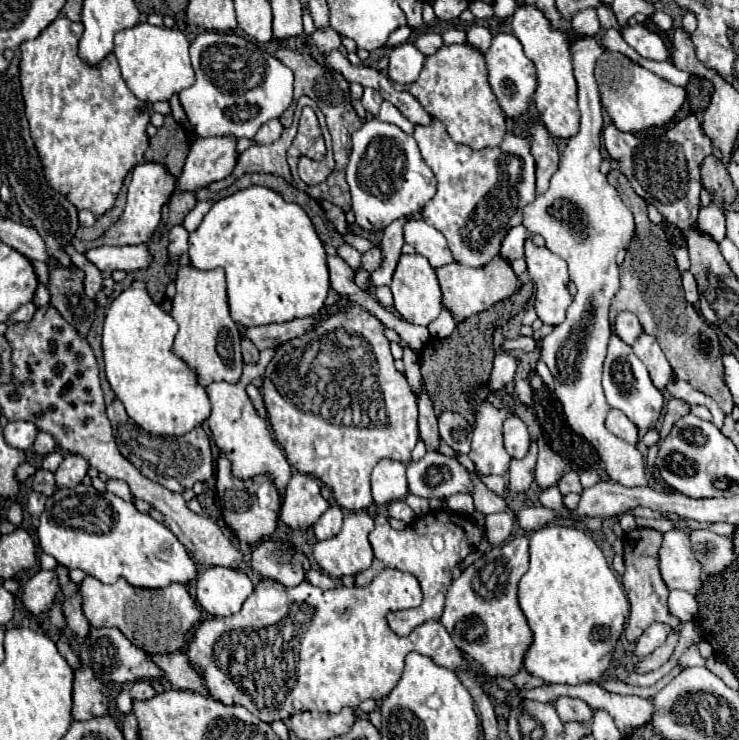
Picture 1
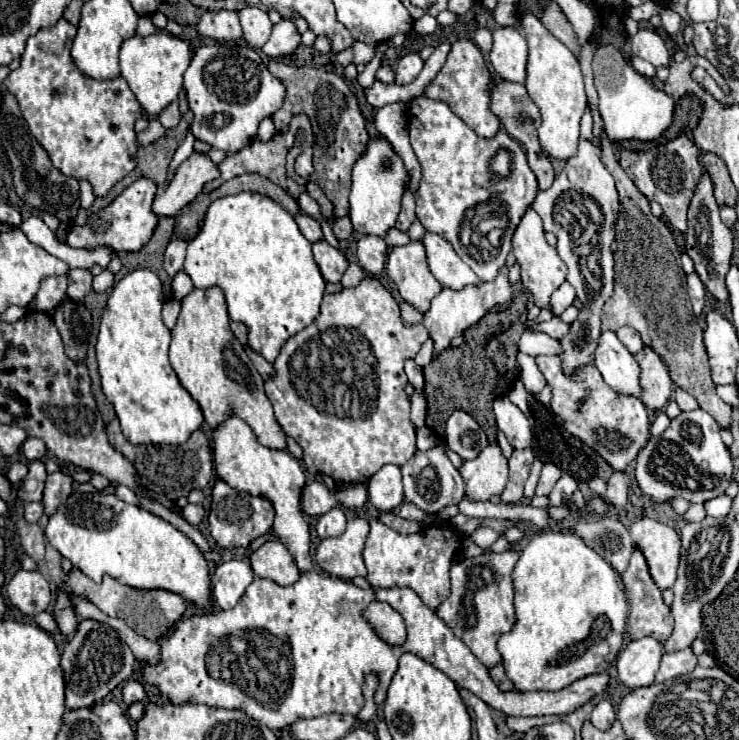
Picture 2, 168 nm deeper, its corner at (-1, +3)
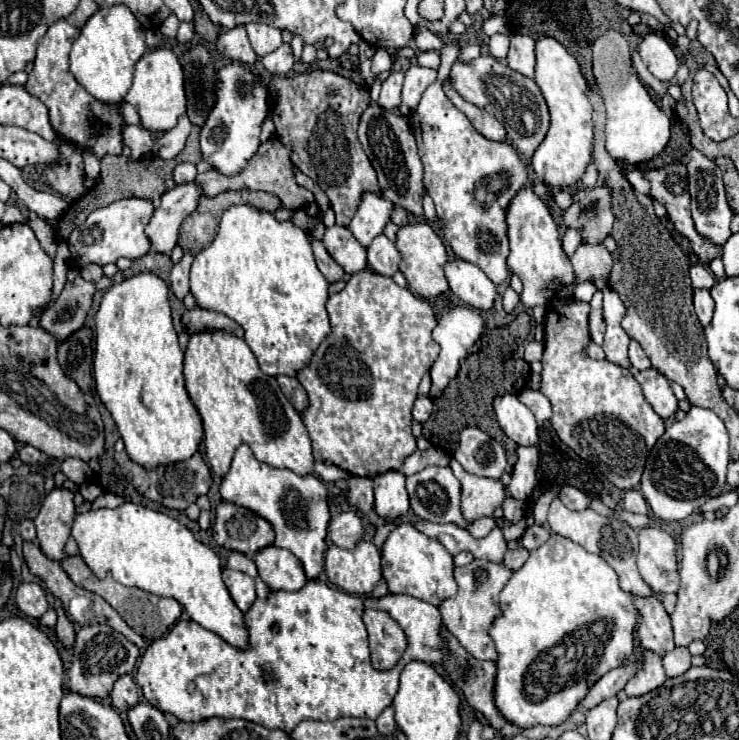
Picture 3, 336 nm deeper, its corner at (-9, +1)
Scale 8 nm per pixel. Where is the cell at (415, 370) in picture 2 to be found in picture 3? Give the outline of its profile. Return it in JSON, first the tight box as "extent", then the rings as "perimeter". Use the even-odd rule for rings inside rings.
{"extent":[413,395,433,421],"perimeter":[[[423,395],[415,401],[415,407],[413,407],[413,417],[417,421],[425,421],[429,415],[431,415],[431,409],[433,409],[433,403],[431,403],[431,397],[429,395]]]}

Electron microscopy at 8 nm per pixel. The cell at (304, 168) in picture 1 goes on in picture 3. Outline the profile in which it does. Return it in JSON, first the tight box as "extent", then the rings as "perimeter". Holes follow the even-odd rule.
{"extent":[197,139,313,211],"perimeter":[[[269,139],[265,143],[259,145],[257,153],[251,157],[249,165],[239,171],[237,175],[223,175],[221,171],[217,169],[211,169],[203,175],[197,175],[197,181],[201,181],[201,187],[203,187],[203,193],[207,197],[215,197],[223,191],[229,191],[229,189],[251,189],[251,191],[269,191],[269,193],[275,193],[281,201],[283,201],[283,207],[291,209],[291,211],[297,211],[301,209],[303,205],[307,205],[309,201],[313,201],[313,193],[299,187],[297,181],[295,181],[295,173],[293,173],[293,163],[291,163],[291,151],[279,141],[279,139]]]}

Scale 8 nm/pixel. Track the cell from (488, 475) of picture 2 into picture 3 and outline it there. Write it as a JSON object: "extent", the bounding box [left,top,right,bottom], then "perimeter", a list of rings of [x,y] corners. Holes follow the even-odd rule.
{"extent":[449,459,507,521],"perimeter":[[[451,459],[449,465],[451,465],[455,477],[463,485],[463,501],[461,501],[463,517],[467,521],[475,521],[479,517],[491,517],[493,511],[507,497],[507,489],[503,485],[503,481],[471,475],[455,459]]]}

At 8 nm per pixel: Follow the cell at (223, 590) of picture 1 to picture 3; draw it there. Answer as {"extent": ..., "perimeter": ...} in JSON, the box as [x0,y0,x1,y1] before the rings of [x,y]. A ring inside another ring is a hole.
{"extent":[223,569,255,613],"perimeter":[[[223,569],[223,581],[227,585],[229,595],[233,597],[235,605],[245,613],[249,605],[255,601],[255,581],[243,571]]]}

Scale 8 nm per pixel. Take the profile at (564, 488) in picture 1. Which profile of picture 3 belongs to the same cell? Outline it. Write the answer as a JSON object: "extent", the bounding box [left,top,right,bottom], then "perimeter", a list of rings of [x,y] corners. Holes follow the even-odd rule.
{"extent":[559,485,589,511],"perimeter":[[[563,485],[561,493],[559,493],[559,499],[561,499],[561,503],[565,507],[569,507],[573,511],[581,511],[581,509],[589,507],[589,497],[581,489],[577,489],[573,485]]]}

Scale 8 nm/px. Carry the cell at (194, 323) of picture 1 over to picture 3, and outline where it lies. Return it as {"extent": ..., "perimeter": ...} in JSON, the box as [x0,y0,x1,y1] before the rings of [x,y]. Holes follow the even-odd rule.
{"extent":[185,329,313,477],"perimeter":[[[207,329],[207,331],[197,331],[191,333],[187,351],[185,351],[185,389],[195,403],[201,419],[203,419],[203,429],[205,429],[205,457],[207,463],[211,465],[213,473],[223,477],[227,473],[233,453],[241,443],[247,443],[255,457],[271,467],[279,469],[291,469],[299,475],[307,475],[313,471],[313,455],[311,455],[311,441],[307,435],[307,429],[295,411],[295,407],[285,399],[281,393],[275,377],[265,375],[257,361],[255,355],[251,353],[249,345],[245,339],[237,339],[235,335],[221,331],[221,329]]]}

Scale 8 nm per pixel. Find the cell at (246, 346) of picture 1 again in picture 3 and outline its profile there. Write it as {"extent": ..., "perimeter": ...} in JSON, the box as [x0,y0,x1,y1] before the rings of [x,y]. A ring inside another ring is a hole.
{"extent":[277,375,307,411],"perimeter":[[[277,375],[277,383],[279,383],[283,395],[293,403],[293,407],[297,411],[303,411],[307,407],[307,393],[305,393],[305,389],[299,385],[299,381],[295,377]]]}

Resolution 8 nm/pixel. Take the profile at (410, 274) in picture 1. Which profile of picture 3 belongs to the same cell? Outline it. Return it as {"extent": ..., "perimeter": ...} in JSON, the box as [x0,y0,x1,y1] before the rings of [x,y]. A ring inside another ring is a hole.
{"extent":[397,223,449,301],"perimeter":[[[411,223],[407,227],[401,227],[397,233],[397,249],[401,253],[399,271],[405,275],[409,289],[415,295],[427,301],[433,301],[449,291],[447,279],[443,275],[443,263],[447,261],[447,249],[441,237],[433,231],[433,227],[429,227],[427,223]]]}

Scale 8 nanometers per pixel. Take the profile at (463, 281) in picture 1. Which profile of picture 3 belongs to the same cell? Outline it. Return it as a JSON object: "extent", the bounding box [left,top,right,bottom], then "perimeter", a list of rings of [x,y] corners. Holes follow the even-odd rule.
{"extent":[431,305,485,397],"perimeter":[[[451,305],[443,311],[443,315],[437,319],[437,327],[433,329],[433,339],[441,345],[441,353],[435,361],[435,365],[431,367],[431,379],[433,379],[433,387],[431,387],[431,397],[439,395],[447,383],[457,375],[459,371],[459,361],[463,357],[467,357],[469,349],[475,345],[475,341],[481,337],[485,319],[483,313],[479,309],[473,307],[465,307],[465,305]]]}

